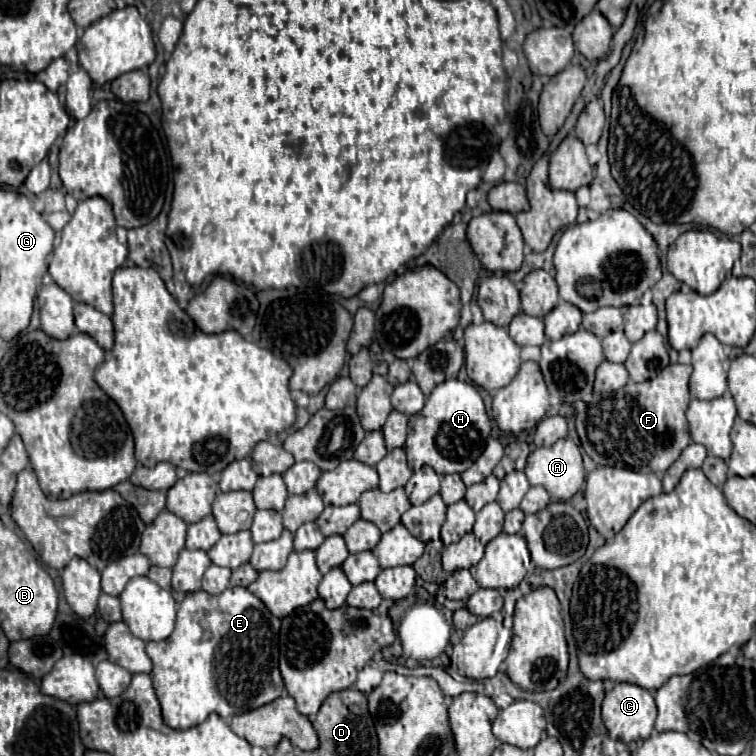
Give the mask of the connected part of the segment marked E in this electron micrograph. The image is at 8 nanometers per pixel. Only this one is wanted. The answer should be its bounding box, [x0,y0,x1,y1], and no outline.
[147,586,285,730]

